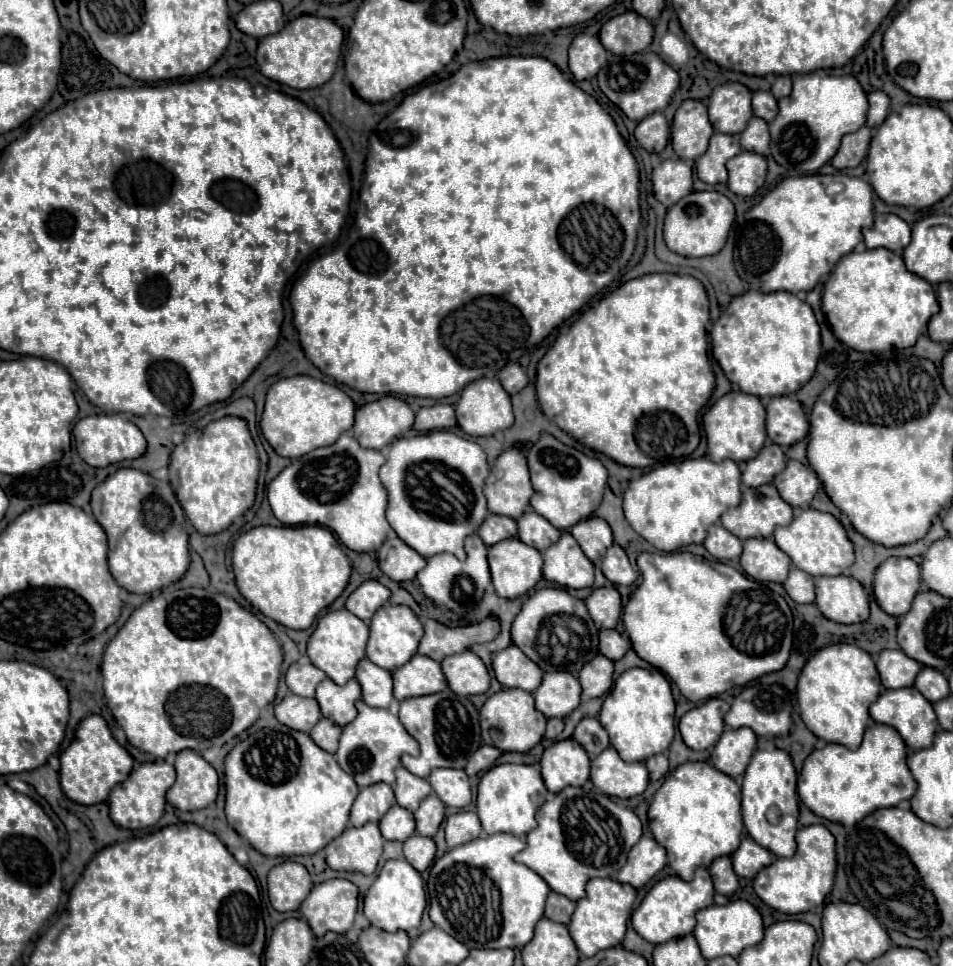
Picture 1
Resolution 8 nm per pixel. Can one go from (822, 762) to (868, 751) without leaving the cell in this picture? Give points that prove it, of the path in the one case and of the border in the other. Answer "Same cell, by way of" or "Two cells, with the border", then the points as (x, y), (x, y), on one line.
Same cell, by way of (837, 762)

